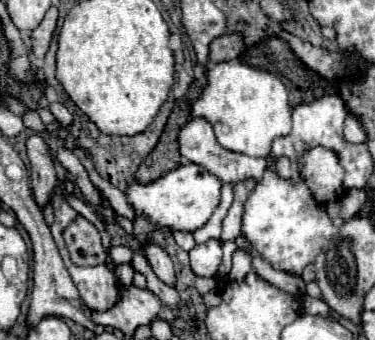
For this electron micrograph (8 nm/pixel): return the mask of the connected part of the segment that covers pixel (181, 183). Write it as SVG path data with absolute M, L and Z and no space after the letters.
M185 164L179 166L177 170L165 174L163 178L151 182L151 184L131 184L127 192L127 202L133 206L133 210L141 216L149 216L153 224L161 224L169 230L187 230L193 232L207 224L211 214L221 202L221 188L223 182L215 176L209 174L203 166L197 164Z

